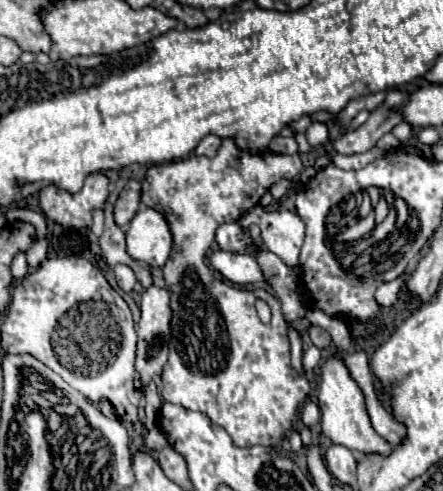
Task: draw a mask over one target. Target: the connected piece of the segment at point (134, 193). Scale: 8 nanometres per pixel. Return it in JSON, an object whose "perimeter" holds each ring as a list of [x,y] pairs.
{"perimeter":[[[132,180],[126,184],[126,188],[120,192],[116,208],[114,208],[114,220],[118,222],[118,226],[126,226],[134,214],[138,212],[140,206],[140,198],[142,198],[142,186],[140,182]]]}

